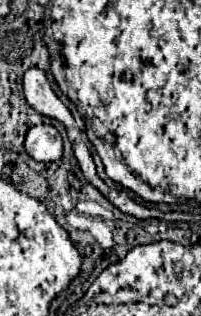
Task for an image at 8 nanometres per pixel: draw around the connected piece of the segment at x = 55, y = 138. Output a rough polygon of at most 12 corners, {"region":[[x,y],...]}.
{"region":[[51,124],[31,126],[25,150],[33,160],[55,162],[63,152]]}

